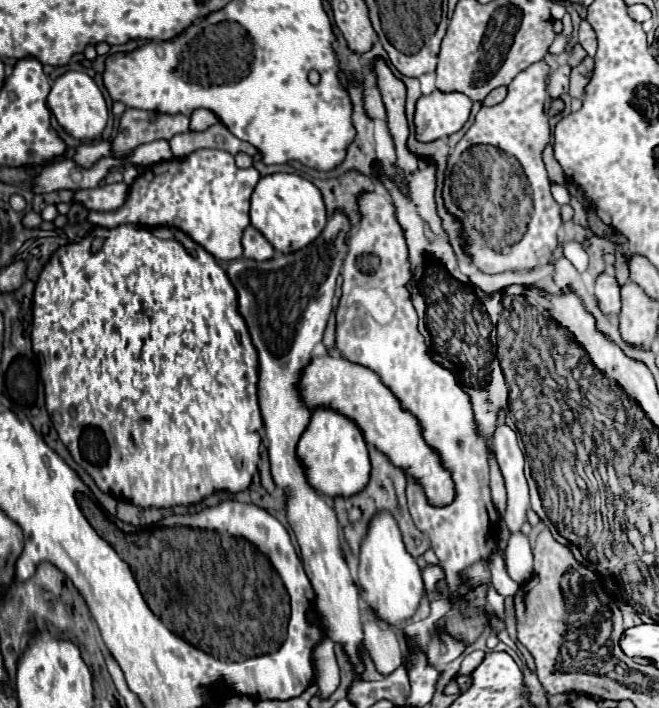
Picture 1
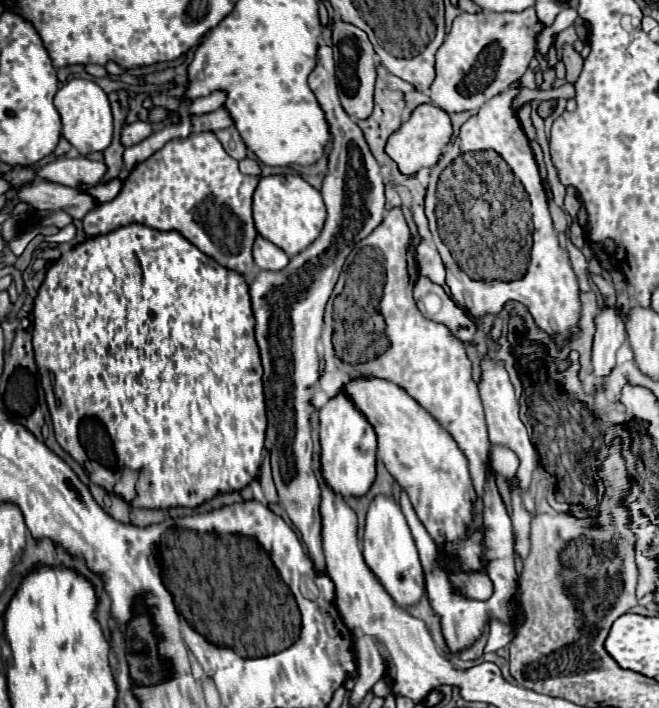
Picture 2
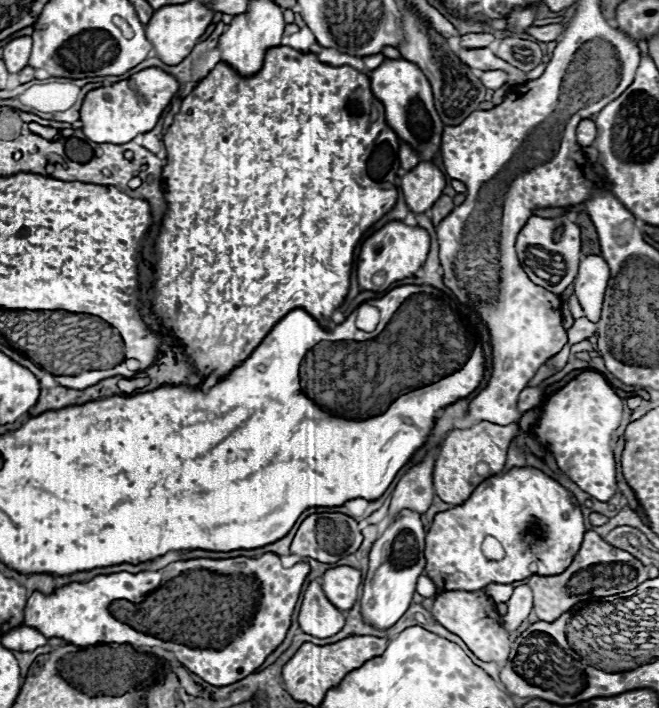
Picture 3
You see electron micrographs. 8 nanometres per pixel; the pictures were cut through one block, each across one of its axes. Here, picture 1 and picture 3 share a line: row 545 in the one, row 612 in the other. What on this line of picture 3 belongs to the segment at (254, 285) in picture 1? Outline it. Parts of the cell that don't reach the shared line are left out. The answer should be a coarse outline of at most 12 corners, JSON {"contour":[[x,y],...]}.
{"contour":[[312,580],[304,590],[298,624],[316,638],[334,636],[344,614]]}

